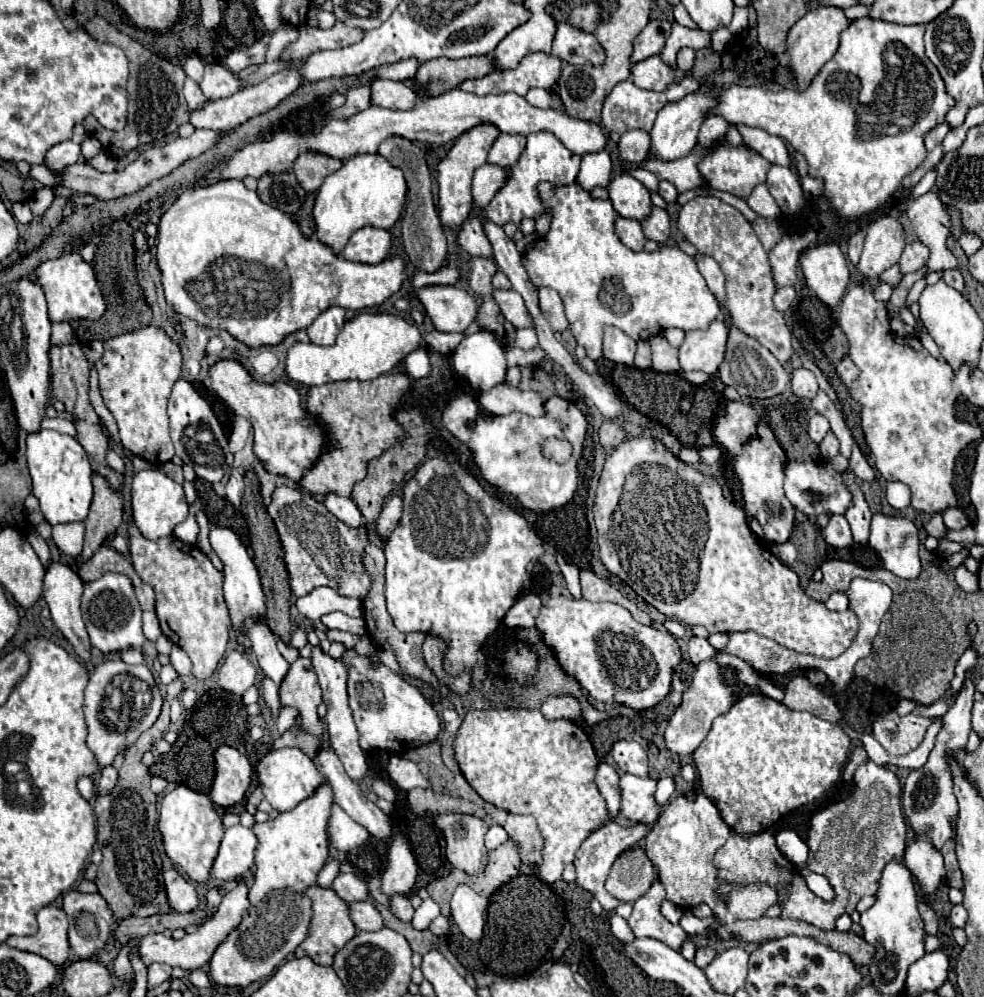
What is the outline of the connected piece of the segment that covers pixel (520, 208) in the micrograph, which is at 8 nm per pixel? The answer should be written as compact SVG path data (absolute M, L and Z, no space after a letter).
M539 131L527 135L525 151L519 155L517 163L511 165L507 171L505 185L497 191L497 195L489 201L489 205L483 209L483 221L493 221L499 227L505 227L507 223L519 225L521 219L539 219L545 211L545 205L539 197L537 185L541 181L547 181L553 185L553 189L569 185L577 179L579 165L581 165L581 155L569 151L553 133L549 131Z

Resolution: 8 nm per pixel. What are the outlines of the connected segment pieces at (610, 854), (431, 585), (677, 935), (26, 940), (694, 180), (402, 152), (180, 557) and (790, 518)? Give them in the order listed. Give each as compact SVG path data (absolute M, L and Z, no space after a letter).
M609 823L609 825L601 827L601 829L597 829L595 833L591 833L591 835L583 841L583 845L579 847L579 851L577 851L577 855L575 855L573 865L575 865L575 869L577 869L577 885L583 887L585 891L593 893L593 897L603 905L603 909L609 909L609 913L615 911L615 909L621 905L621 901L619 901L617 897L609 895L609 893L605 891L605 887L603 887L603 885L605 885L605 879L607 879L607 875L609 875L609 869L611 869L613 861L615 861L625 849L633 847L633 845L635 845L639 839L643 839L649 831L651 831L651 825L647 825L647 823L635 823L635 825L631 825L631 827L621 827L621 825L617 825L617 823Z
M445 459L425 461L403 487L403 517L385 545L385 595L387 611L403 633L423 631L449 643L445 669L459 675L467 665L477 663L477 647L497 629L507 609L525 587L527 567L543 555L543 541L527 519L489 495L483 485L463 465Z
M657 877L655 883L651 885L651 889L633 903L633 913L629 917L629 925L635 933L635 937L651 937L651 939L663 941L665 945L669 945L673 949L679 949L681 943L685 941L687 933L681 929L679 923L671 923L661 915L659 905L661 905L663 897L665 897L665 887Z
M47 905L43 909L39 909L37 913L37 923L39 929L33 935L25 935L25 937L9 937L5 943L9 947L21 949L21 951L29 951L29 953L37 953L45 959L49 959L55 965L61 965L69 959L69 941L67 941L67 917L63 913L63 909L59 905Z
M697 145L689 155L673 159L673 161L661 161L661 159L647 159L641 167L655 173L659 179L667 179L671 181L679 193L689 191L689 189L697 189L701 187L705 181L701 177L699 171L699 161L709 155L713 149Z
M389 137L389 139L385 139L379 145L379 153L383 157L389 157L389 161L393 161L393 165L403 169L407 185L409 185L409 193L407 193L409 203L407 203L405 217L403 217L403 243L405 243L405 251L407 251L411 263L417 269L435 271L445 261L447 239L443 235L441 221L439 221L439 215L435 211L435 205L433 205L431 175L429 175L427 163L425 163L425 155L423 155L423 151L413 141L405 139L405 137Z
M131 513L127 519L131 561L137 575L153 587L157 595L157 617L161 631L179 645L193 661L193 675L209 679L225 655L231 631L231 617L223 597L223 573L195 545L185 545L175 535L149 541L137 529Z
M741 401L727 403L723 407L723 415L719 415L713 425L713 437L733 457L735 473L743 485L741 493L747 515L759 519L767 541L785 543L793 531L795 521L795 507L783 493L783 469L787 457L773 437L763 411L757 411Z

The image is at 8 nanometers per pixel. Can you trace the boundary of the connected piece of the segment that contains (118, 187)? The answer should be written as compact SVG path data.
M197 129L187 139L177 139L177 141L171 141L171 143L163 145L163 147L147 149L145 153L141 153L141 157L137 157L137 161L133 161L131 165L127 165L119 173L115 173L115 171L113 173L101 173L101 171L97 171L93 167L69 167L69 169L65 169L65 173L61 173L63 187L69 187L71 191L77 191L77 193L93 193L101 201L109 201L109 199L117 199L117 197L123 197L123 195L131 195L131 193L143 189L145 185L149 185L153 179L161 179L161 177L169 175L173 169L177 169L187 159L193 159L193 157L201 155L203 151L207 151L209 147L213 147L217 143L217 137L219 137L217 131Z

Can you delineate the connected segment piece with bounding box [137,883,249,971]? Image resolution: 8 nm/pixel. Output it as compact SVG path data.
M239 883L233 891L229 891L221 905L219 905L219 911L209 919L205 921L197 931L193 933L187 933L183 939L173 939L173 937L165 937L163 933L151 933L151 935L145 935L139 945L137 945L137 955L139 959L145 963L145 967L153 965L153 963L167 963L171 967L181 967L185 971L193 971L193 969L199 969L203 967L213 951L217 949L217 945L229 935L229 931L233 931L239 923L241 923L241 917L247 913L247 907L249 907L249 899L247 899L247 887L243 883Z

